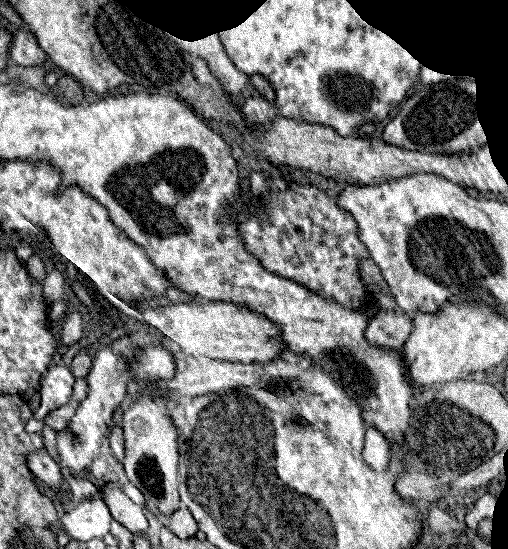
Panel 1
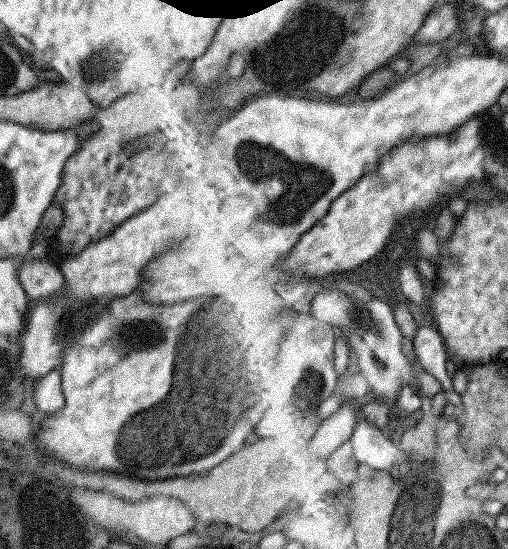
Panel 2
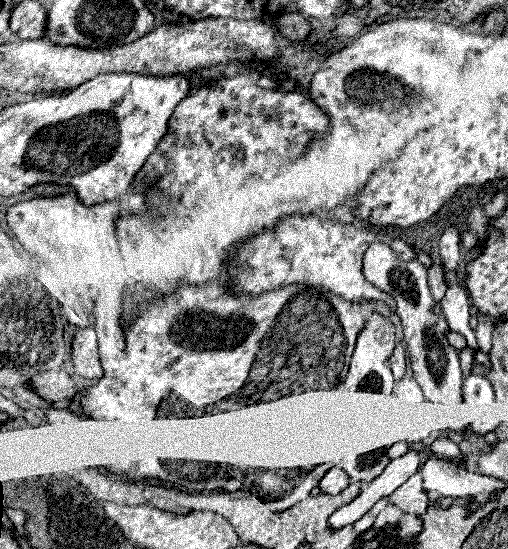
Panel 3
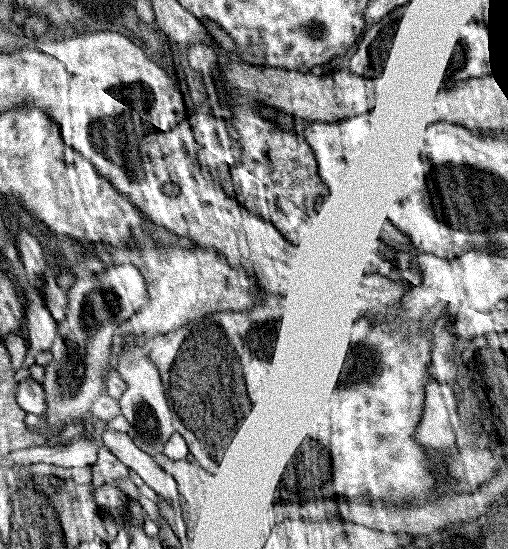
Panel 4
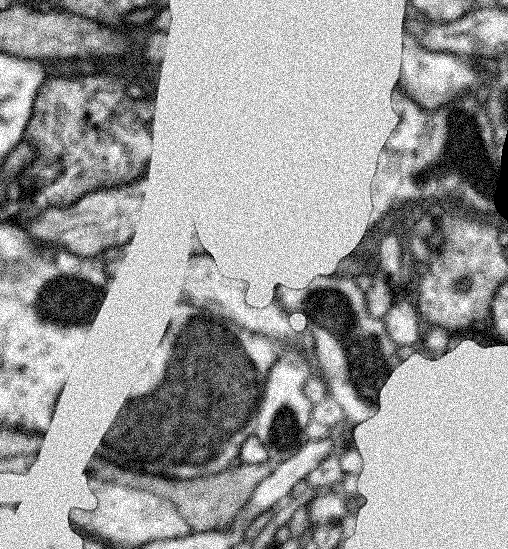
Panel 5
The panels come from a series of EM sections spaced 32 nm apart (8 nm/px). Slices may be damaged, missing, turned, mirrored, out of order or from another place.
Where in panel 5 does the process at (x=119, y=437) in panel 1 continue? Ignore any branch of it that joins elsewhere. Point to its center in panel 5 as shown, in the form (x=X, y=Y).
(x=313, y=392)

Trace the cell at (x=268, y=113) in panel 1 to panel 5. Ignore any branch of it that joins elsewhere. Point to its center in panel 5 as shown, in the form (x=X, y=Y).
(x=160, y=47)

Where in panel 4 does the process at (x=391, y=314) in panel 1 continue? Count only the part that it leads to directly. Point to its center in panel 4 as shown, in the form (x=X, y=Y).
(x=355, y=385)

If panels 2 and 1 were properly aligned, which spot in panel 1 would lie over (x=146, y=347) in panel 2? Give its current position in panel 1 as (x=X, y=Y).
(x=305, y=429)

